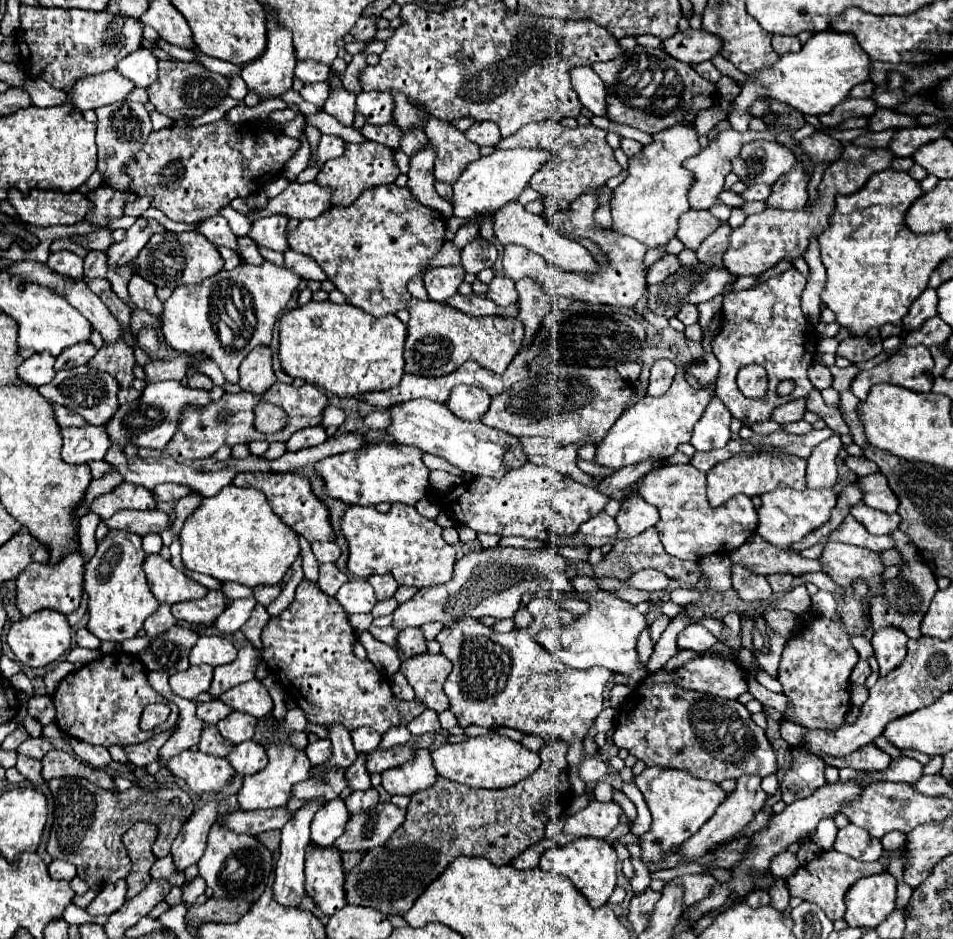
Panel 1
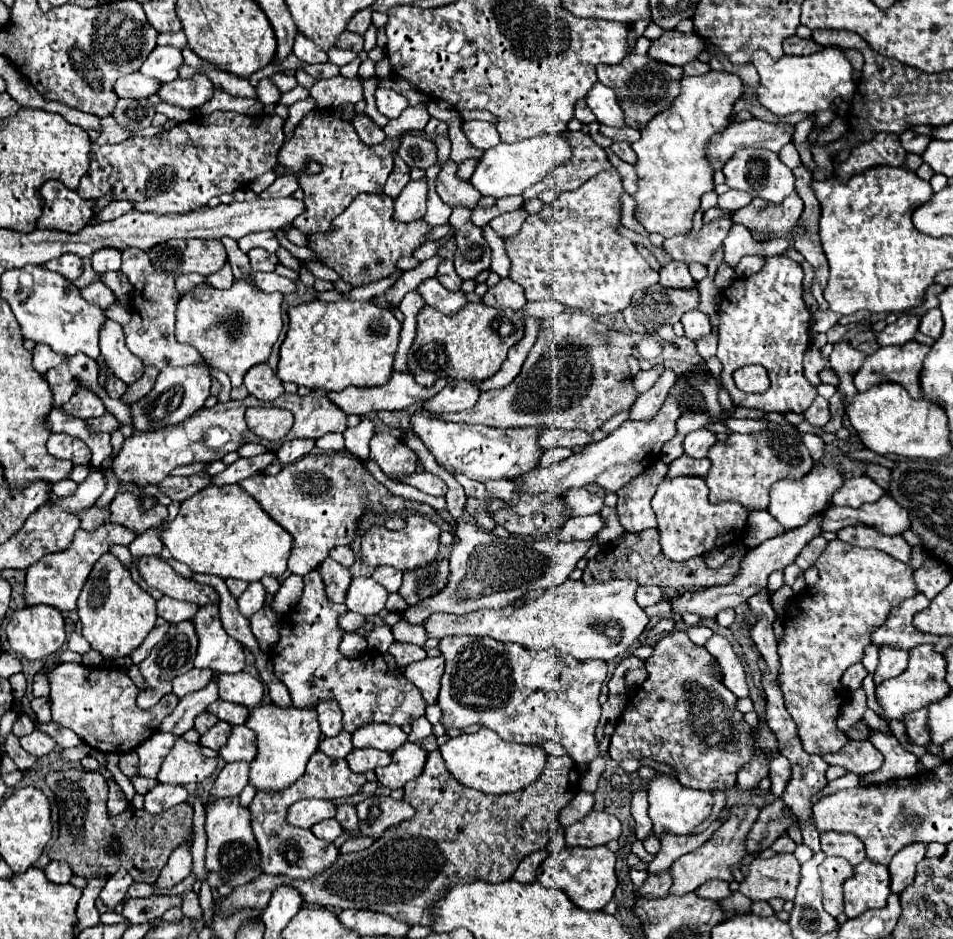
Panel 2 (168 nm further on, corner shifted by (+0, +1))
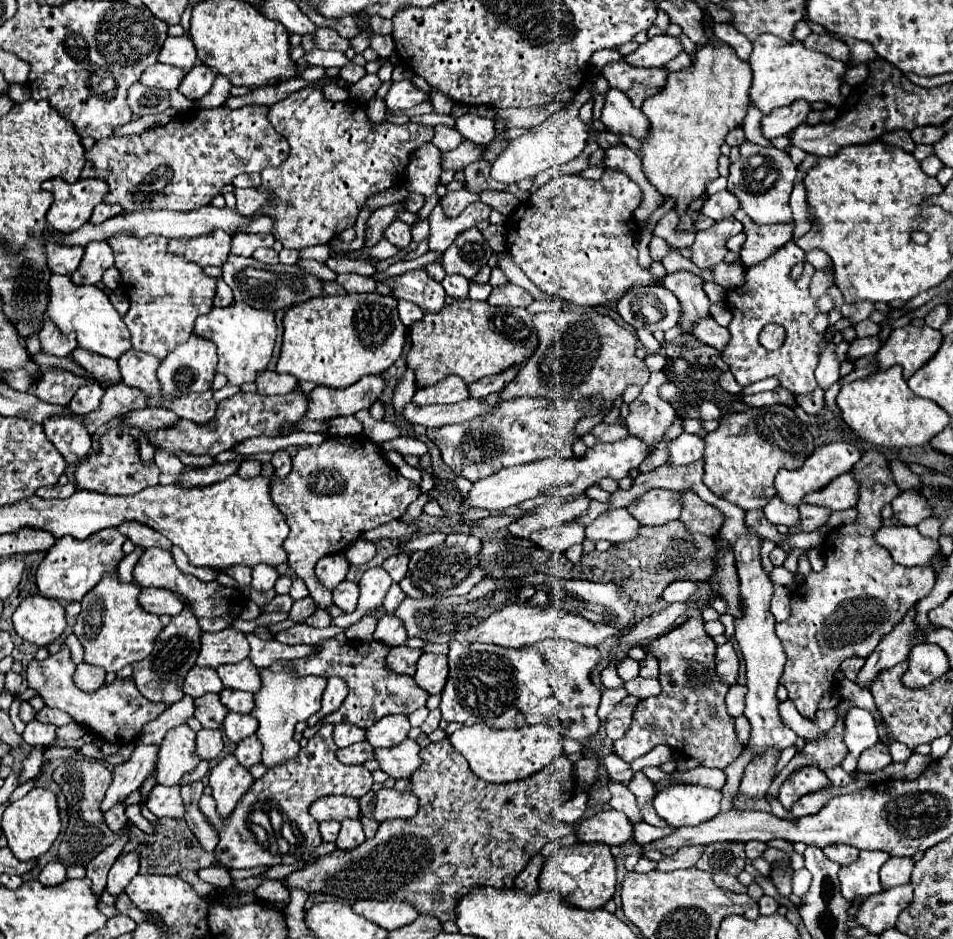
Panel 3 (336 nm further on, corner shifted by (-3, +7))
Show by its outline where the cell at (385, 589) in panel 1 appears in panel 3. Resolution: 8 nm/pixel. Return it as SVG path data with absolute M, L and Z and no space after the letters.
M401 553L401 555L393 555L393 557L385 559L383 569L391 575L391 579L395 583L399 583L405 577L405 573L407 573L407 563L409 563L409 555Z

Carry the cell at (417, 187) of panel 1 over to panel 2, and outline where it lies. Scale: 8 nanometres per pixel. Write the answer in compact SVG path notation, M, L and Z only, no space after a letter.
M428 177L410 181L396 197L394 219L404 223L422 219L426 213L426 203L428 203Z

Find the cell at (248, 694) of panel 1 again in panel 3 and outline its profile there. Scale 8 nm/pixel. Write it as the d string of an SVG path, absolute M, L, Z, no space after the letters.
M251 659L233 663L233 665L219 665L217 673L227 689L241 689L241 691L257 693L261 687L259 669L251 663Z

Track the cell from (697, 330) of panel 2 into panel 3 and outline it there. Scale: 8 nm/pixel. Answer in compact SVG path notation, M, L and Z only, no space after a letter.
M713 317L701 319L701 321L693 327L693 333L697 335L699 341L703 341L705 345L715 347L717 351L723 351L725 345L731 341L729 331L727 331L725 327L721 327L721 325L717 325L717 321L713 321Z

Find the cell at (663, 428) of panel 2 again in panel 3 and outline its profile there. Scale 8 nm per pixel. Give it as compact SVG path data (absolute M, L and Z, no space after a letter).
M629 435L623 441L617 443L597 443L595 447L587 449L583 459L541 459L541 461L533 461L533 463L525 463L525 465L517 465L517 467L507 467L501 469L495 475L489 475L485 479L479 479L473 483L473 487L469 489L469 493L461 499L463 503L471 505L471 507L481 507L481 509L489 509L489 511L501 511L513 505L523 503L525 499L533 499L537 495L577 495L587 491L591 485L599 483L603 477L611 477L611 479L623 479L629 475L629 469L639 467L639 463L647 457L647 447L641 439Z

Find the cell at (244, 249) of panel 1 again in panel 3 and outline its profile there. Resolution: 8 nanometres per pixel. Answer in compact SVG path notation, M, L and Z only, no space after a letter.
M257 249L253 253L253 259L261 261L261 263L269 263L269 265L277 265L279 259L277 259L277 253L273 249Z

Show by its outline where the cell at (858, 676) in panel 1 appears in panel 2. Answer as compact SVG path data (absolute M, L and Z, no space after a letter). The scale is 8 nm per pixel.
M854 663L854 667L848 667L846 673L842 675L842 685L850 691L856 691L862 687L862 679L868 675L866 667L862 663Z

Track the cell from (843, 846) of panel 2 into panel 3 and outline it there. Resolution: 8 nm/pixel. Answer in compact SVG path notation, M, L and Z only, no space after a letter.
M829 845L823 849L825 857L839 863L839 865L847 865L851 861L855 861L859 857L859 849L857 847L849 847L849 845Z

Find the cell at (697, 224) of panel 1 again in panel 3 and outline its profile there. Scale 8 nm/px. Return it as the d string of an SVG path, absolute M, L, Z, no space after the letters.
M737 219L717 221L711 229L697 231L695 243L691 245L691 261L699 269L711 269L721 263L727 255L727 239L741 233L743 225Z

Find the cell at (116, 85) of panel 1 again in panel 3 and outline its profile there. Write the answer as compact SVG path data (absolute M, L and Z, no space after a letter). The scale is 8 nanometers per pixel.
M155 63L141 75L141 83L157 89L179 89L185 73L187 73L185 69L177 69L165 63Z

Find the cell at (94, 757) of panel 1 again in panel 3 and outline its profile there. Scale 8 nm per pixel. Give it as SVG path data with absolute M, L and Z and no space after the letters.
M43 707L41 711L37 711L37 719L39 719L41 723L53 723L53 725L57 725L57 727L67 725L67 723L73 721L73 719L67 717L67 713L63 713L63 711L59 711L59 709L49 709L49 707Z

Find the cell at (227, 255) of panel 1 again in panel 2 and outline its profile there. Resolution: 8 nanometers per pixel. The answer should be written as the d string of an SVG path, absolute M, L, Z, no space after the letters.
M226 261L224 267L222 267L218 273L210 275L206 281L208 281L210 285L218 287L218 289L228 289L228 287L232 285L232 281L234 281L234 275L232 275L232 271L230 271L230 263Z

